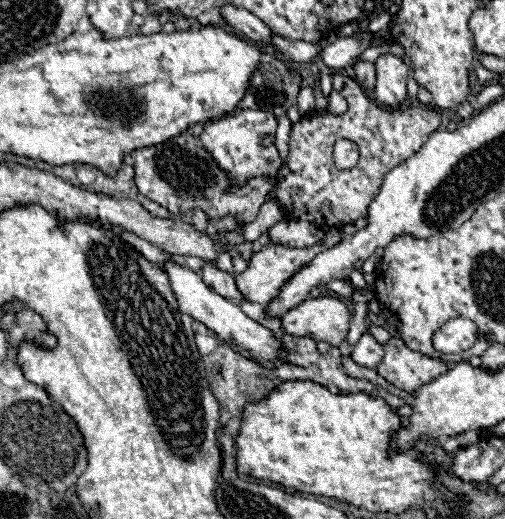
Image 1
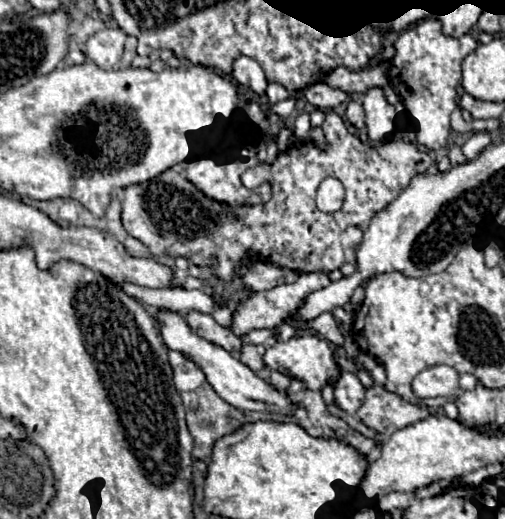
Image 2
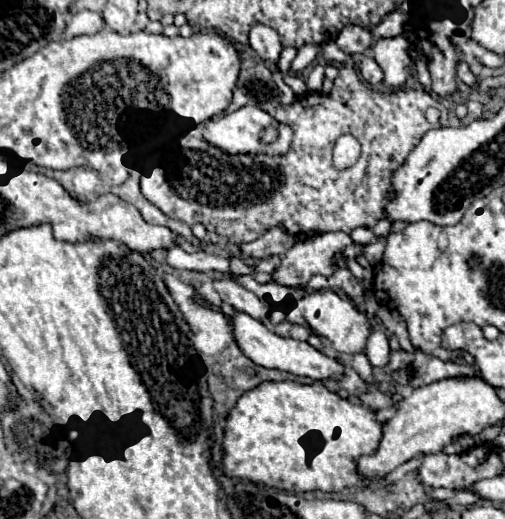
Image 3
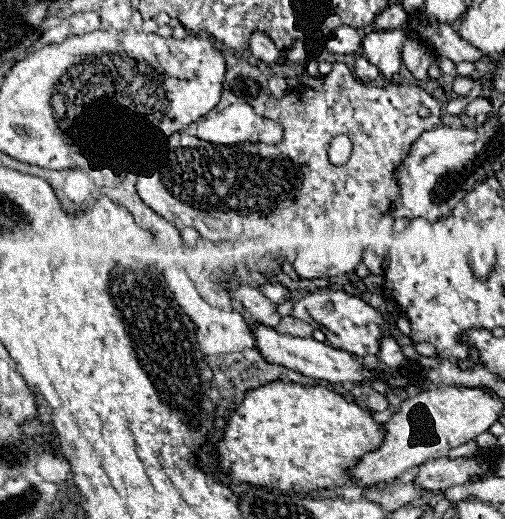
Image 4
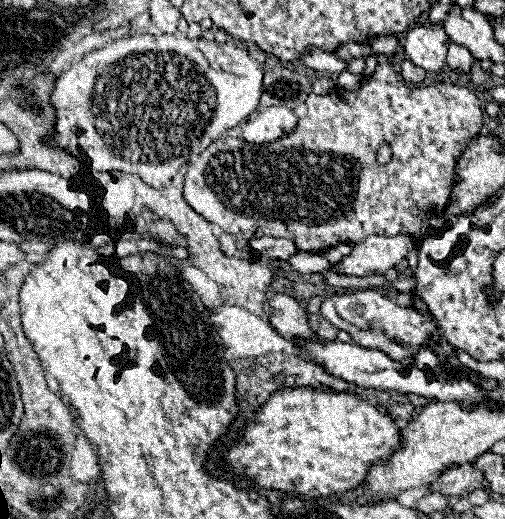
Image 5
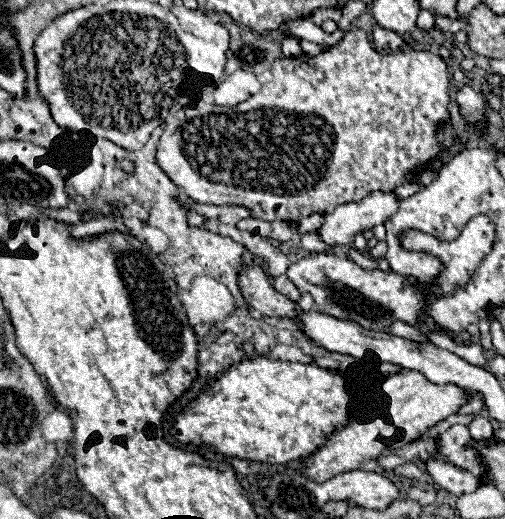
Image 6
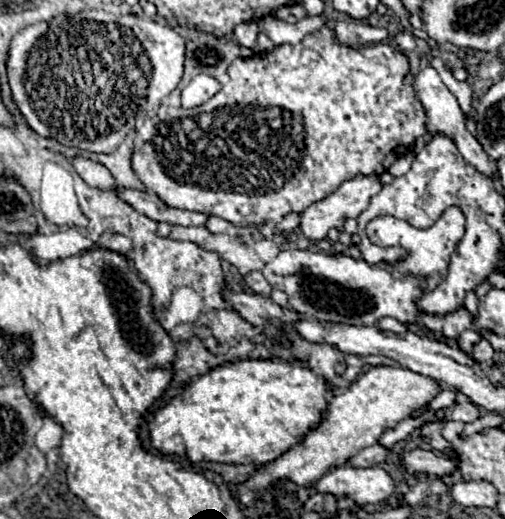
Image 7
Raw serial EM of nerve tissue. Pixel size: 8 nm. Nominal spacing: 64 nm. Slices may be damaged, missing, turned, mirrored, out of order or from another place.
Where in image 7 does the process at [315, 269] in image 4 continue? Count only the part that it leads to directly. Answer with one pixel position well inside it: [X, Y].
[352, 198]

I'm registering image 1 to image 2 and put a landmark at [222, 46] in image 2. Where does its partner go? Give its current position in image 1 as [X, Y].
[232, 7]

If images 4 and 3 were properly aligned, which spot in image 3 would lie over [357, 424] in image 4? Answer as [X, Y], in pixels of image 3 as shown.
[350, 424]

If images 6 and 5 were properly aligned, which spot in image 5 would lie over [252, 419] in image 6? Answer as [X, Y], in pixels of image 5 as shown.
[286, 452]

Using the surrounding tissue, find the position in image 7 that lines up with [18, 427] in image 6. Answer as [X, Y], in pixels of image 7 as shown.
[4, 443]

